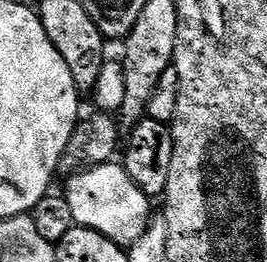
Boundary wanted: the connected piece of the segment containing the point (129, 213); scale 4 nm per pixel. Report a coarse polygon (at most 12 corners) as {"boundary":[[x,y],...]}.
{"boundary":[[127,167],[77,173],[72,204],[84,227],[121,246],[148,228],[149,197]]}

